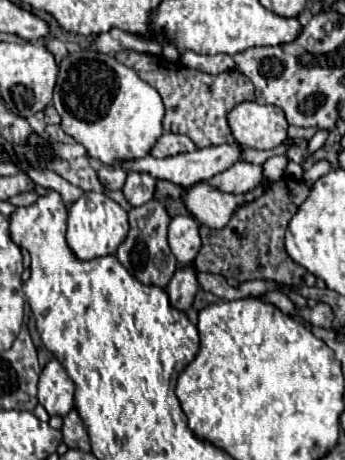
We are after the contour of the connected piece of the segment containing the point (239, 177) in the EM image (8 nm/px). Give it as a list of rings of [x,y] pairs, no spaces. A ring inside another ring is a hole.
[[[235,162],[225,172],[215,174],[209,182],[215,188],[219,188],[221,192],[241,196],[241,194],[257,188],[261,184],[261,180],[263,180],[263,166],[249,164],[249,162]]]

